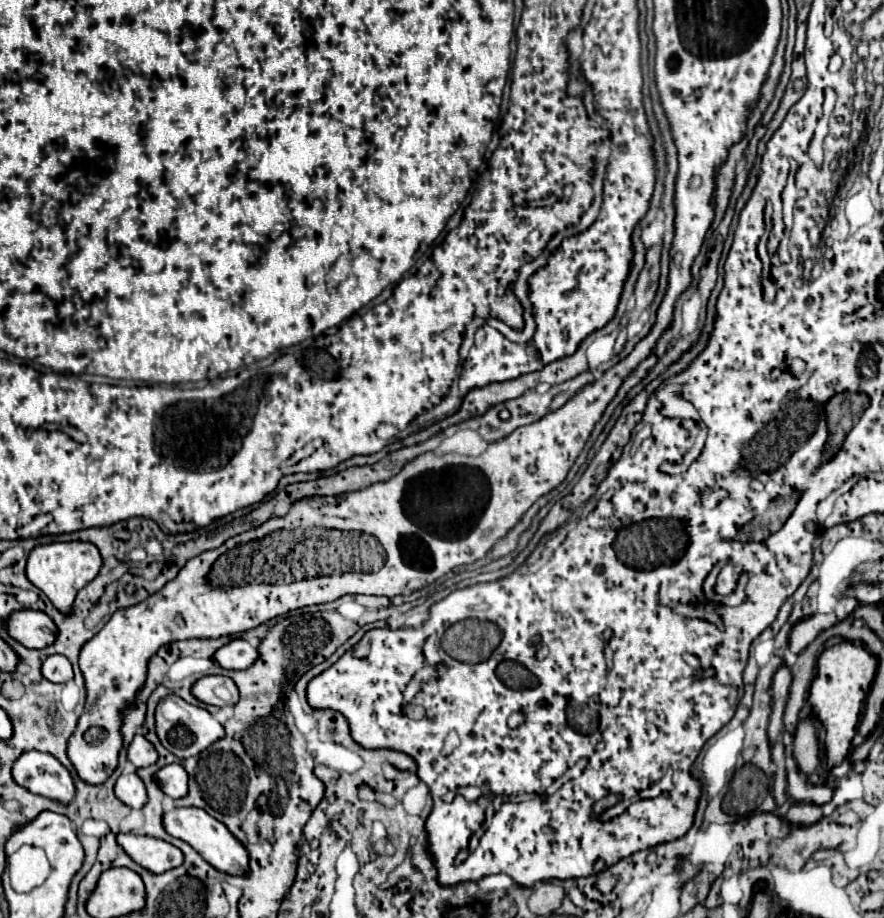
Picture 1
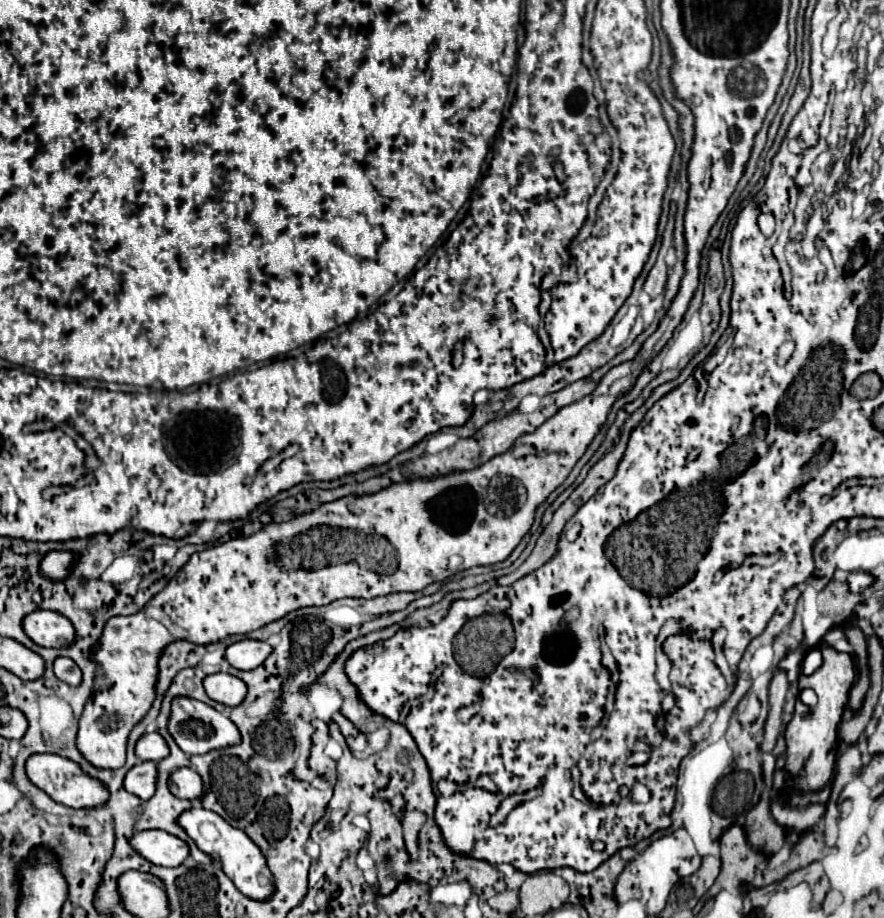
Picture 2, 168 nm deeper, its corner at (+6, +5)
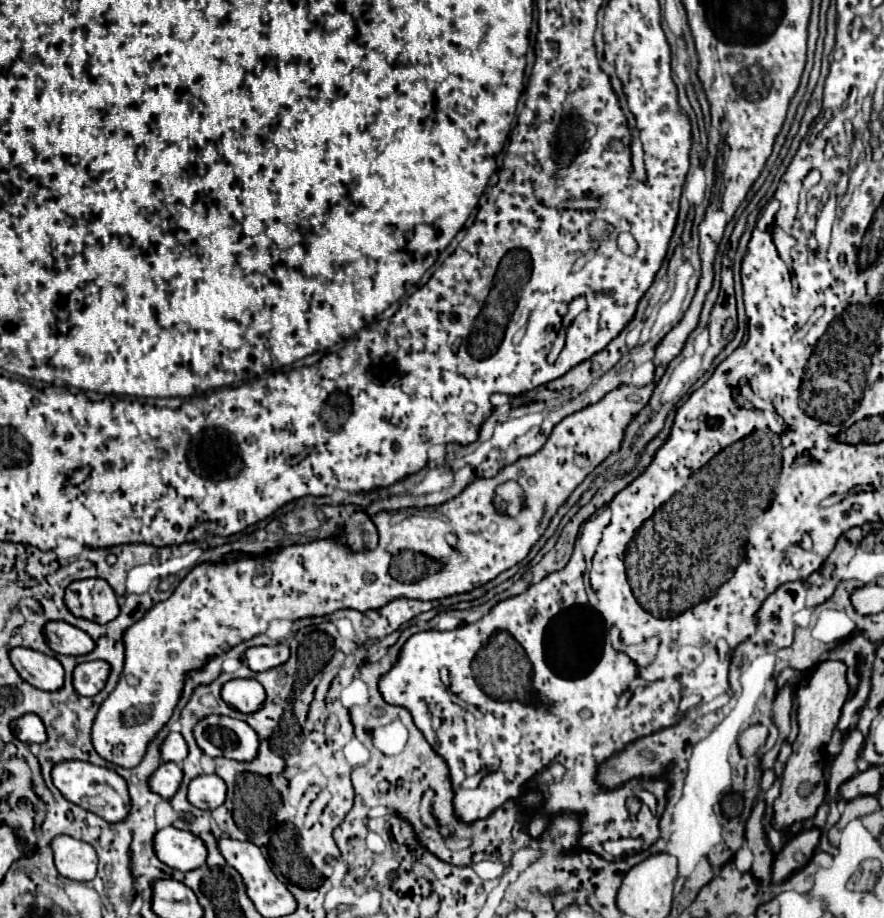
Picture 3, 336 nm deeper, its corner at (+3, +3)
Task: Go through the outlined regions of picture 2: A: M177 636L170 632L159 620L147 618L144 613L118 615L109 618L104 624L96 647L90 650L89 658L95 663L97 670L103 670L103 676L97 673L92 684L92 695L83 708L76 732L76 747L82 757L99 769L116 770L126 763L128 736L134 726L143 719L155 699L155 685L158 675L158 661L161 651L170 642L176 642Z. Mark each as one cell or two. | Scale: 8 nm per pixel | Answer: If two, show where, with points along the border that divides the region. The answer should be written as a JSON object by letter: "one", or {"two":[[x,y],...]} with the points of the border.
{"A":"one"}

